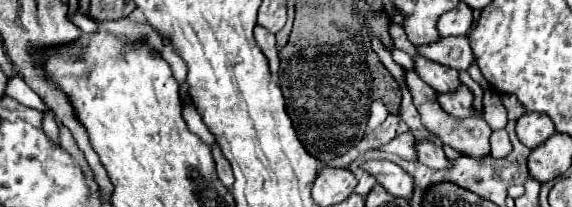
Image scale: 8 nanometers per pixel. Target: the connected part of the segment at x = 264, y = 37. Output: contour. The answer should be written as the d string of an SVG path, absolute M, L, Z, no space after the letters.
M255 26L255 40L259 44L259 48L263 50L263 54L269 60L271 66L271 74L277 76L277 68L279 68L279 56L277 56L277 48L275 48L275 36L269 34L269 30L265 30L263 26Z

